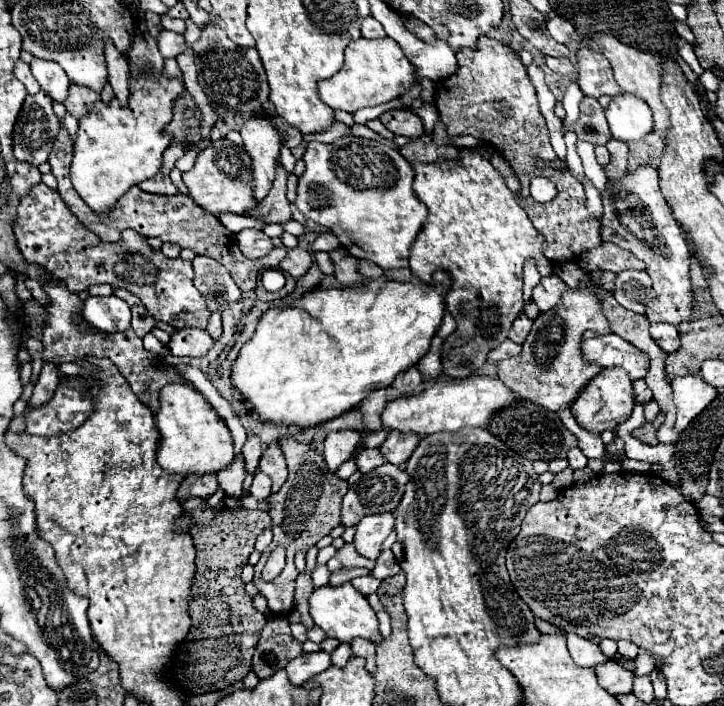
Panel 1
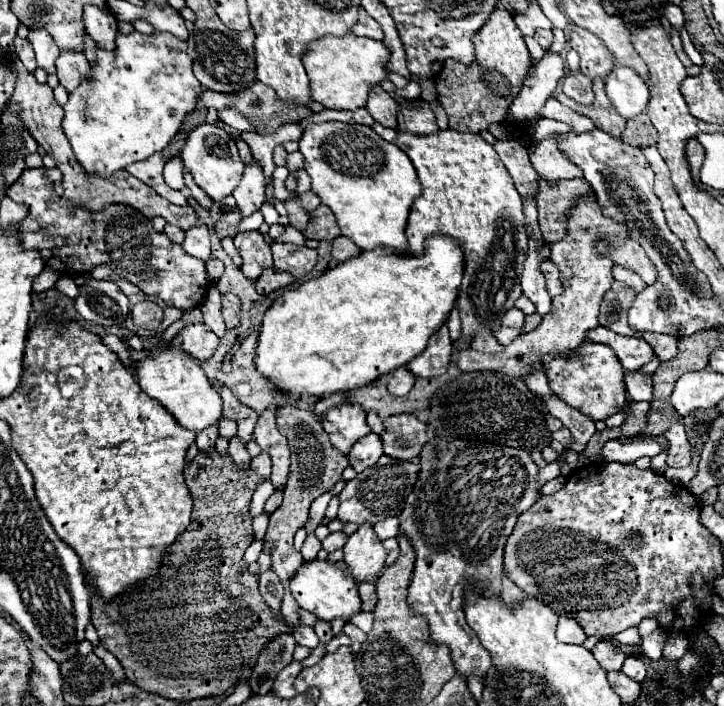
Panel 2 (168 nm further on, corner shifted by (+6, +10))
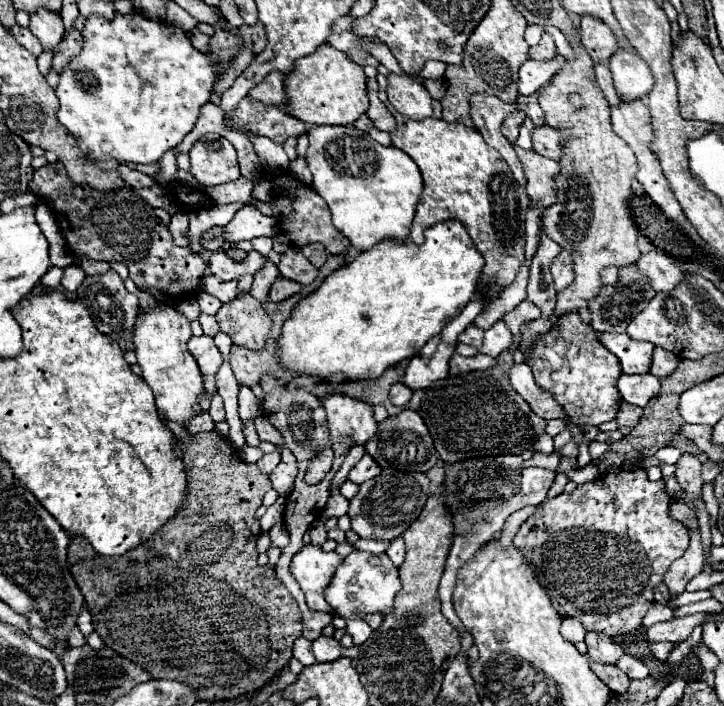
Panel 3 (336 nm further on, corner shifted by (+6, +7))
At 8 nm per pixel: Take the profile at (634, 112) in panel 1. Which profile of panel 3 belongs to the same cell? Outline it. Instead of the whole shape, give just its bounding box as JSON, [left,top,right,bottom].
[610,48,654,100]

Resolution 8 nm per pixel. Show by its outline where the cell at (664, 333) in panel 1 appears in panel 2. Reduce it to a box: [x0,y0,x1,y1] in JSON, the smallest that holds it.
[642,331,678,361]

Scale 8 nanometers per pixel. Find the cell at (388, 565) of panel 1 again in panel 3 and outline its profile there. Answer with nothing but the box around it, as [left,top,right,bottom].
[386,538,406,568]

